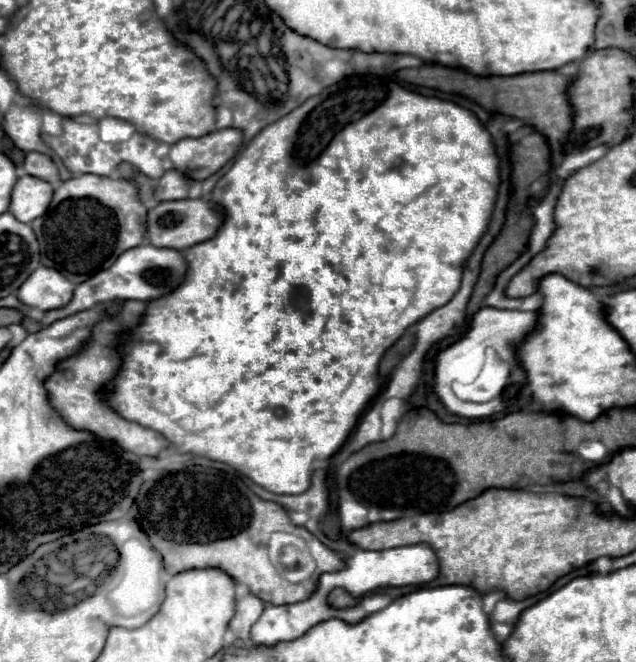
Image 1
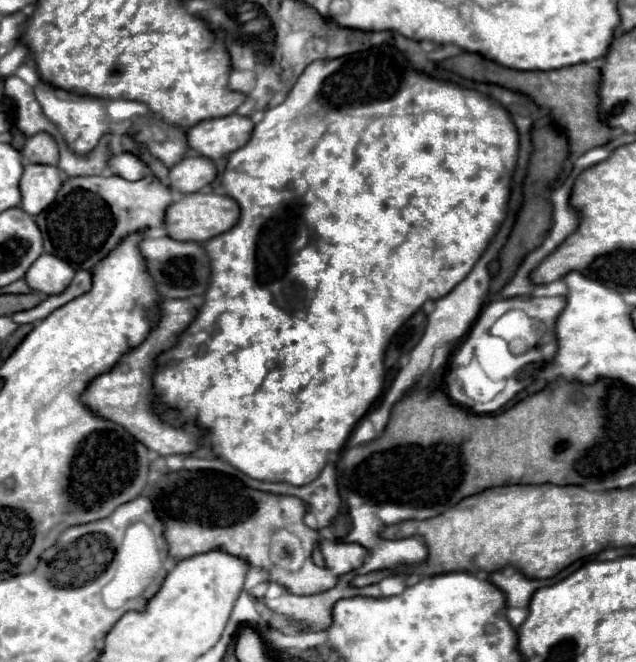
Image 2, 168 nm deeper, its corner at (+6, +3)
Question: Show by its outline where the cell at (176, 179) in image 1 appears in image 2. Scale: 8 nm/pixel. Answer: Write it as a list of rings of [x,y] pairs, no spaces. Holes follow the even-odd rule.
[[[202,155],[182,159],[178,165],[170,169],[168,175],[170,187],[182,193],[200,191],[204,185],[210,185],[214,179],[216,179],[216,165],[212,159],[206,159]]]

